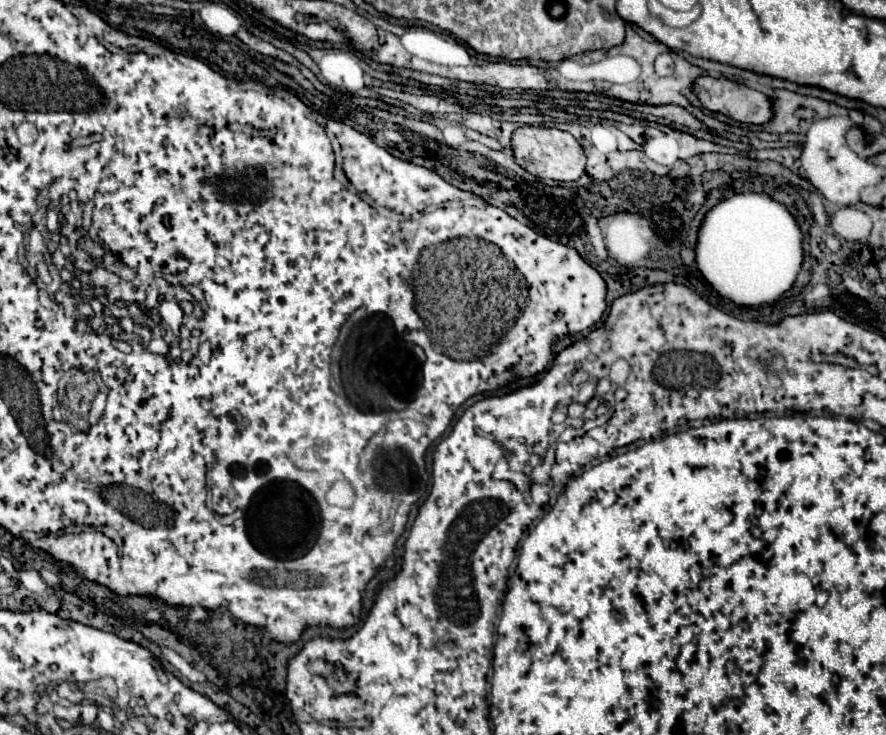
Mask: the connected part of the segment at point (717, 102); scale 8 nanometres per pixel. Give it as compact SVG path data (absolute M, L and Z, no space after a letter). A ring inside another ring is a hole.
M700 76L694 82L694 92L712 112L722 112L748 124L764 124L770 120L770 98L744 84L716 76Z

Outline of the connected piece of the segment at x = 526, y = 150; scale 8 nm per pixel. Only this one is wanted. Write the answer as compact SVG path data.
M522 126L512 132L512 152L516 162L528 170L530 174L538 178L550 178L558 182L572 182L578 180L586 166L586 154L582 146L576 142L576 138L564 130L558 128L546 128L546 126Z

